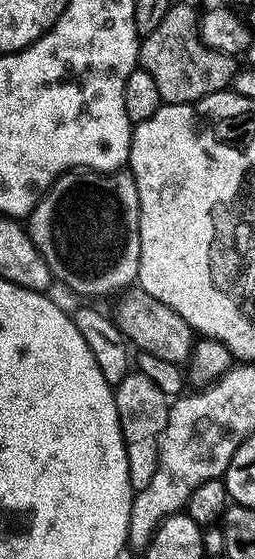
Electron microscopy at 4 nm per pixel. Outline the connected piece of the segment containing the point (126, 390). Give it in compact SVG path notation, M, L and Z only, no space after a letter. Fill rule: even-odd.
M130 372L123 376L113 391L113 399L119 412L119 424L123 432L123 444L127 448L127 468L133 491L147 488L155 468L159 464L161 437L167 428L167 416L171 405L170 395L164 394L146 374Z

